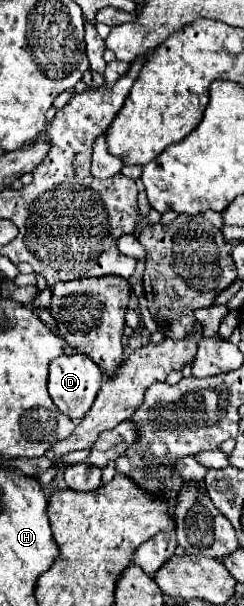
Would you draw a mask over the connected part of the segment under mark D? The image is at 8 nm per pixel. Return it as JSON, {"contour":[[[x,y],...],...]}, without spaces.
{"contour":[[[63,354],[55,358],[49,366],[49,394],[55,406],[67,414],[73,422],[79,422],[95,402],[95,396],[103,384],[101,370],[85,354]]]}

